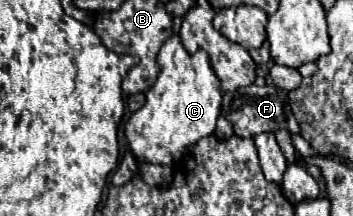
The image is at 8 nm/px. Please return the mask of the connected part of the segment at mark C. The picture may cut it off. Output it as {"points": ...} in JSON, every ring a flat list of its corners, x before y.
{"points":[[173,35,165,45,161,47,157,55,157,65,159,65,159,75,153,87,147,91,147,103,135,111,129,121,125,123,125,139,129,143,131,153,135,155,137,163,155,163,155,165,171,165,179,161,185,153,189,153,189,147,195,145,199,139,211,135,215,131,217,117,221,113,221,91,219,91,219,79,215,77,209,57,203,49,199,49,195,55,189,55,179,37]]}

